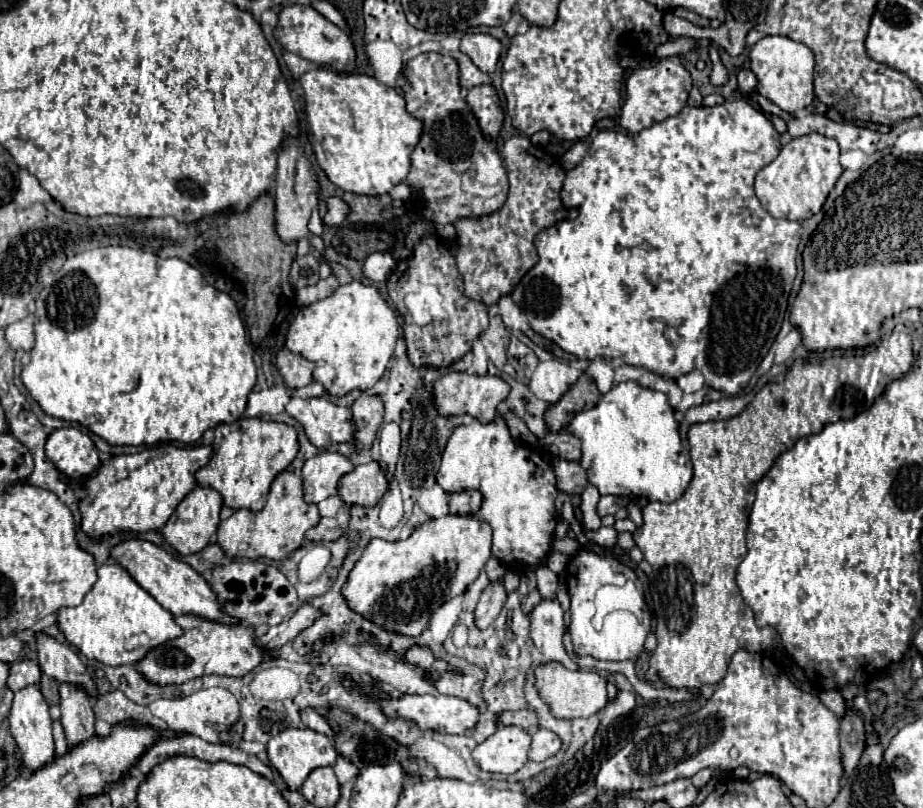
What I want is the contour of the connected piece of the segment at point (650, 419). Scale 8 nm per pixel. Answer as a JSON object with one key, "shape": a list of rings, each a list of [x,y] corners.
{"shape":[[[625,381],[625,383],[613,385],[613,389],[605,393],[593,409],[581,411],[579,415],[575,415],[567,431],[581,439],[583,455],[579,459],[579,465],[587,471],[589,483],[595,485],[601,495],[647,497],[649,501],[673,503],[687,489],[693,475],[691,459],[689,459],[689,453],[683,451],[677,427],[679,425],[673,417],[673,407],[669,405],[663,393],[645,389],[635,381]]]}

